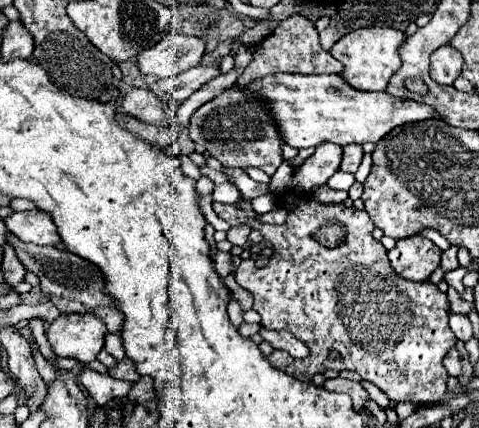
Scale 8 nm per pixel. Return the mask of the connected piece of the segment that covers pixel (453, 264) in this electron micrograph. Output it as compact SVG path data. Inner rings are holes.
M451 245L447 251L443 251L443 257L441 257L441 269L447 273L447 271L453 271L457 269L459 263L457 263L457 247Z

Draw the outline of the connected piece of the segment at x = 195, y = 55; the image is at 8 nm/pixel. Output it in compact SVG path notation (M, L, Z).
M169 33L151 49L139 53L139 69L147 79L167 79L199 65L203 53L203 39L183 33Z

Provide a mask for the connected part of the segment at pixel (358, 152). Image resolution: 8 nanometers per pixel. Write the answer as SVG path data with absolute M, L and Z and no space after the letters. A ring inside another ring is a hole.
M345 145L343 147L343 159L341 159L341 171L355 173L359 163L363 159L363 149L361 145Z

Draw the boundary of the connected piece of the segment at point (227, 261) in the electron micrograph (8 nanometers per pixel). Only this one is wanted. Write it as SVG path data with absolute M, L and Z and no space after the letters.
M217 251L217 255L215 255L215 269L217 269L217 273L221 277L231 275L231 253Z

